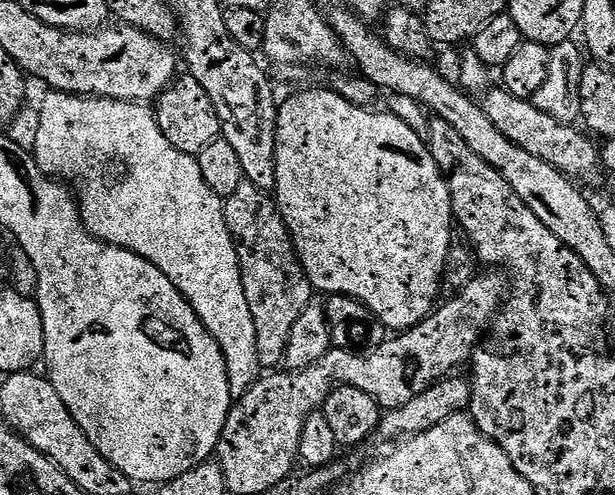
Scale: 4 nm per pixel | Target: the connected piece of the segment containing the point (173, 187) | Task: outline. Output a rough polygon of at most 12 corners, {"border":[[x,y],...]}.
{"border":[[45,93],[32,141],[91,237],[262,376],[224,201],[147,104]]}

